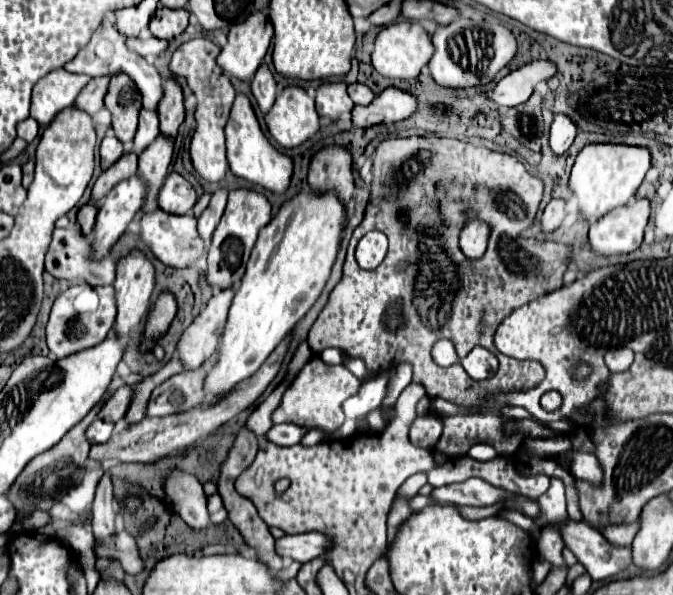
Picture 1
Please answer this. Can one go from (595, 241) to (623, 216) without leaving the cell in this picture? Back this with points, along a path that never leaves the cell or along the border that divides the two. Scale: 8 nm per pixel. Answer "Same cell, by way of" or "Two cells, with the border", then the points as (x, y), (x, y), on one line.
Same cell, by way of (605, 226)

